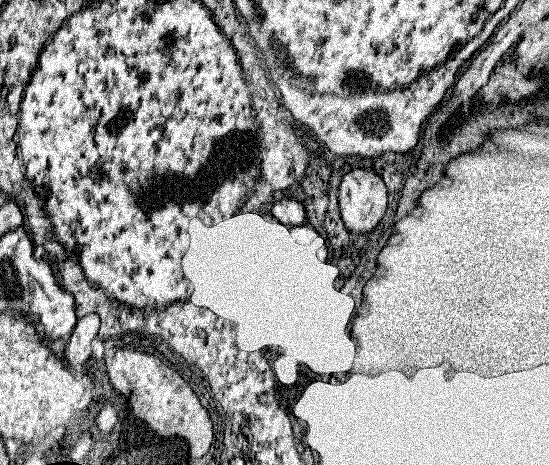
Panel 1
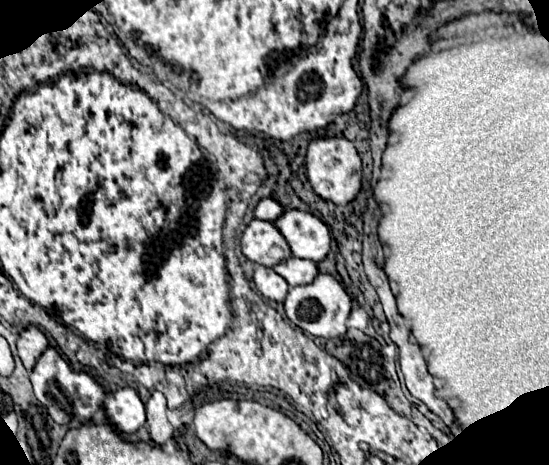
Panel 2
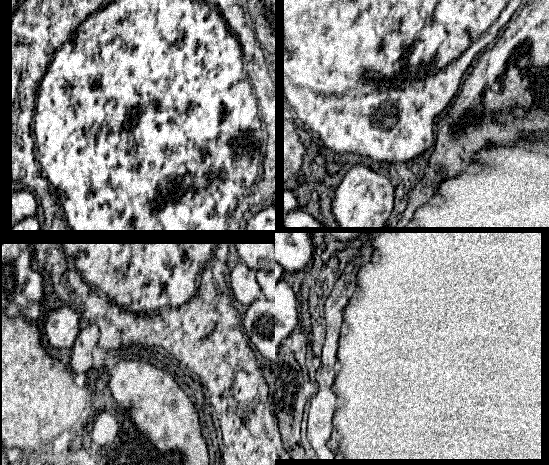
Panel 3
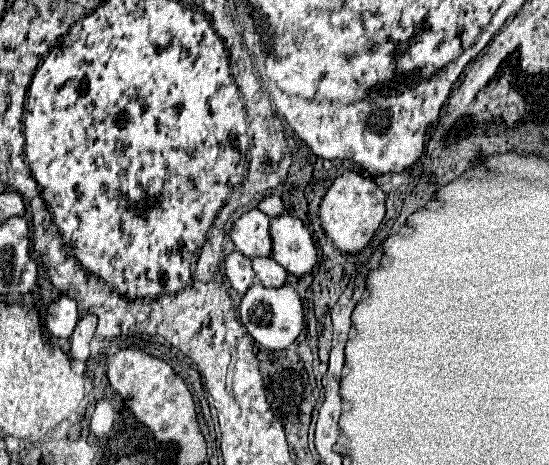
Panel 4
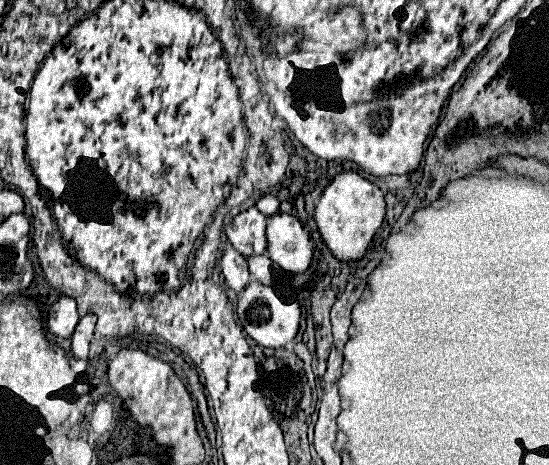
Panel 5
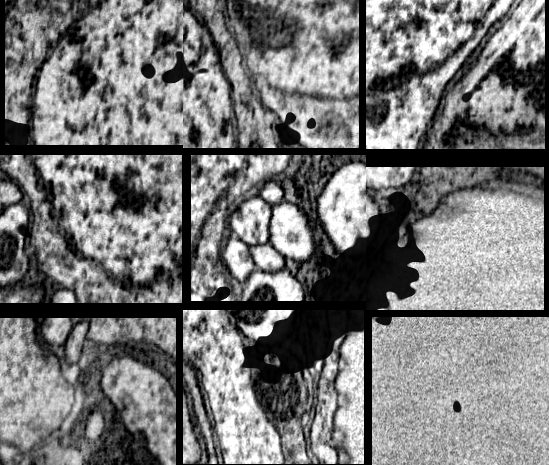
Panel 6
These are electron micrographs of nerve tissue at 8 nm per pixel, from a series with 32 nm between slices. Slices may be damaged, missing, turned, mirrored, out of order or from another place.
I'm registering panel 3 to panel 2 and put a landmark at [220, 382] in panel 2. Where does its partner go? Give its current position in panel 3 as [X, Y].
[155, 348]

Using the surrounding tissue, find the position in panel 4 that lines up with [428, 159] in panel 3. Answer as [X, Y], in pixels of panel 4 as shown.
[419, 165]

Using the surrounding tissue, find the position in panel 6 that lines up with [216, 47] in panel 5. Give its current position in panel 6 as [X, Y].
[208, 40]

